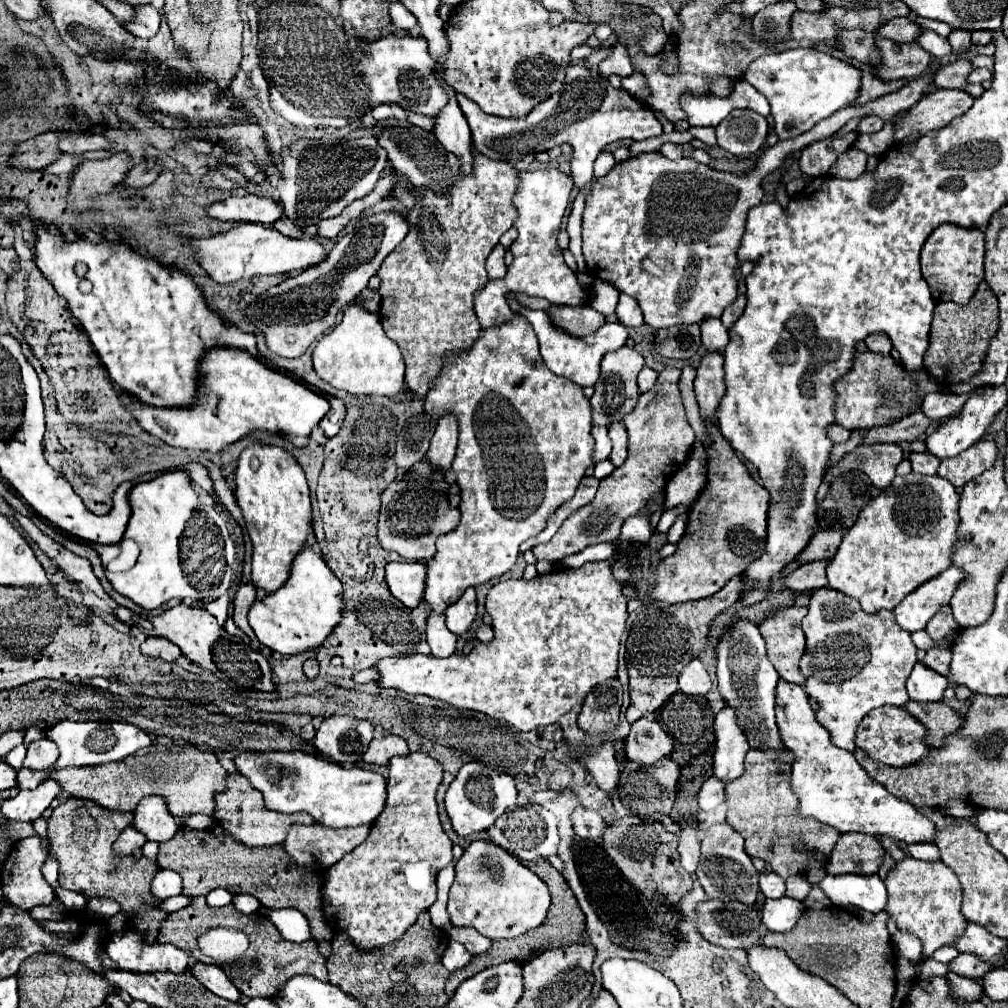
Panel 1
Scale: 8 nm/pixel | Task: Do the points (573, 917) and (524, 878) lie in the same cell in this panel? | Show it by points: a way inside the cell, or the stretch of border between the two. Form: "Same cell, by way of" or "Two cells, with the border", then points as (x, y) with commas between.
Two cells, with the border (511, 938), (519, 938), (526, 933), (532, 932), (534, 929), (540, 928), (551, 907), (551, 893), (548, 886), (525, 863)

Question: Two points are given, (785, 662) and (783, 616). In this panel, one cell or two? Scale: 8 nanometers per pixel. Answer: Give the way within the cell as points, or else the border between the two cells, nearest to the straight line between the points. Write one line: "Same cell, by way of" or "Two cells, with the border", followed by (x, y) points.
Same cell, by way of (788, 662), (788, 640)

